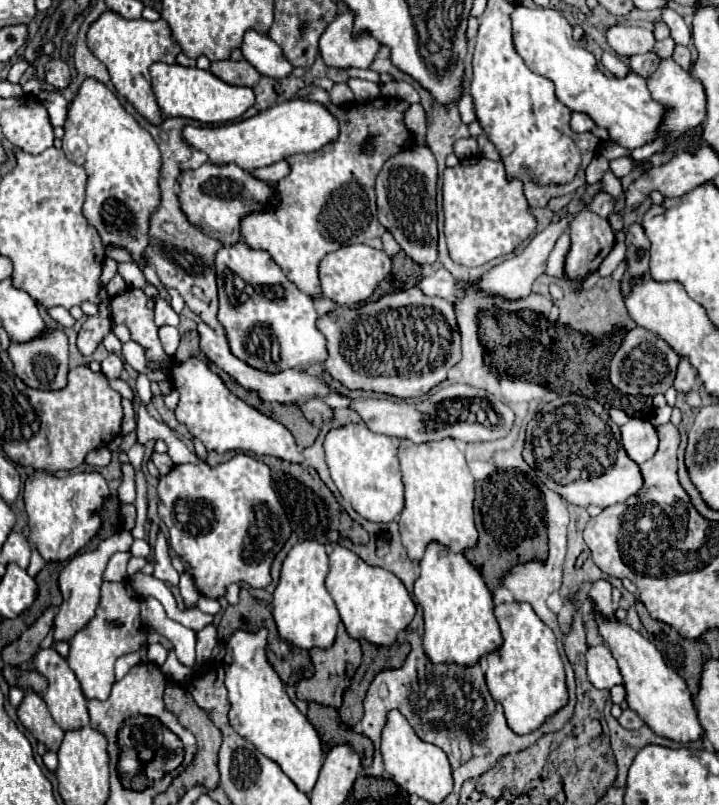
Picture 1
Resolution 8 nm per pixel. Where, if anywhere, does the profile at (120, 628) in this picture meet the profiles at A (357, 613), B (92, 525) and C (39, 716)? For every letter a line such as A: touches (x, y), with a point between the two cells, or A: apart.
A: apart
B: apart
C: apart

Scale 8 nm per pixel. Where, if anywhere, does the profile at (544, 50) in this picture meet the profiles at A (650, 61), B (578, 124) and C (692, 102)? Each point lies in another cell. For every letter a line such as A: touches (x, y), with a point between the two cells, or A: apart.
A: touches (639, 74)
B: touches (588, 115)
C: touches (661, 119)

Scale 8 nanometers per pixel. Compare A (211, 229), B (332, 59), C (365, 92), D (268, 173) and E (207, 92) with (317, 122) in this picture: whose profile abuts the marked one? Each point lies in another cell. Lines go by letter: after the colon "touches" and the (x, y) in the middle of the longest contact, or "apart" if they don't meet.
A: touches (228, 164)
B: apart
C: apart
D: touches (268, 164)
E: touches (221, 123)

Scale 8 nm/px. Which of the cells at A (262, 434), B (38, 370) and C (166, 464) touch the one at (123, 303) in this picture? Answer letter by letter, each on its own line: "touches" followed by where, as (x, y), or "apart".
A: touches (169, 367)
B: apart
C: apart

